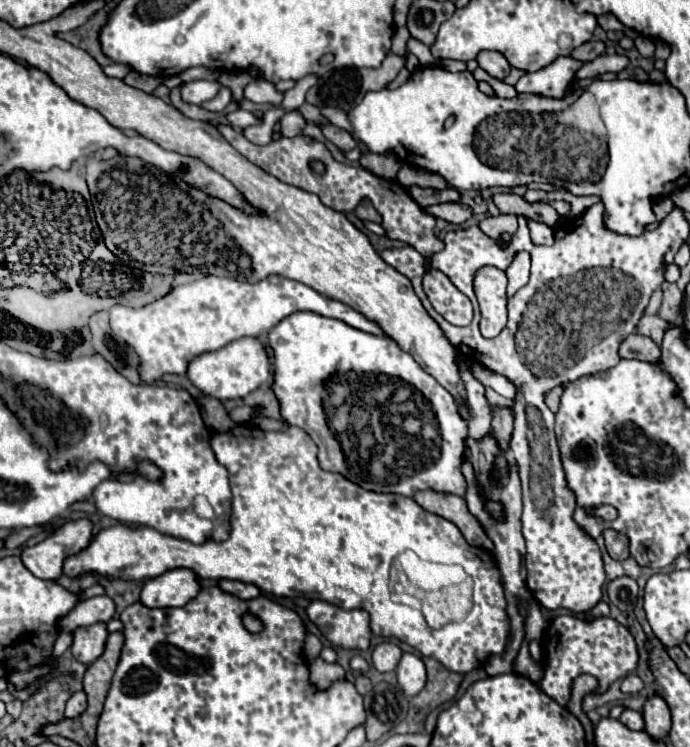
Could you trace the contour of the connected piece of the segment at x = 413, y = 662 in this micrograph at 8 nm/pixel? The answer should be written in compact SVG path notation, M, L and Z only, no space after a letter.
M403 653L397 665L397 679L407 697L417 695L425 687L425 665L413 653Z

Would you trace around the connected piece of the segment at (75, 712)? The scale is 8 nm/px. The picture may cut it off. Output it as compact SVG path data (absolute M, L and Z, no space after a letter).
M77 691L71 695L67 709L65 709L65 717L79 717L87 707L87 695L83 691Z

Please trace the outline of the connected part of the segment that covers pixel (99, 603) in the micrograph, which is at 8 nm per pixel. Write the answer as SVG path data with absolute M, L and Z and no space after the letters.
M99 595L73 607L73 611L69 611L59 621L59 627L67 633L73 633L73 629L77 627L85 627L93 623L107 623L109 619L113 619L113 615L115 615L113 599L109 599L107 595Z

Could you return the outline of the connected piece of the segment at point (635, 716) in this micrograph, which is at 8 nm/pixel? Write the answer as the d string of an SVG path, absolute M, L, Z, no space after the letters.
M625 709L623 715L619 717L619 721L623 725L627 725L629 729L635 729L635 731L643 731L645 723L643 723L643 715L639 711L633 711L633 709Z

